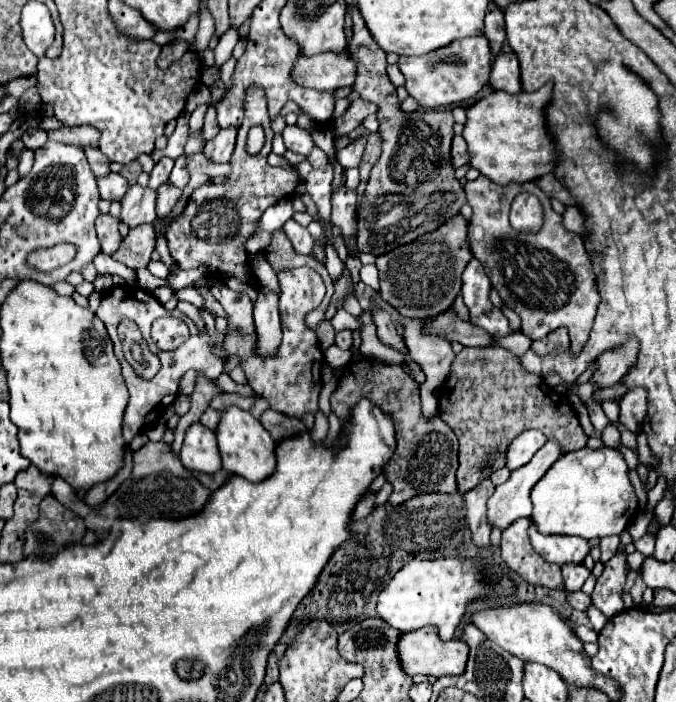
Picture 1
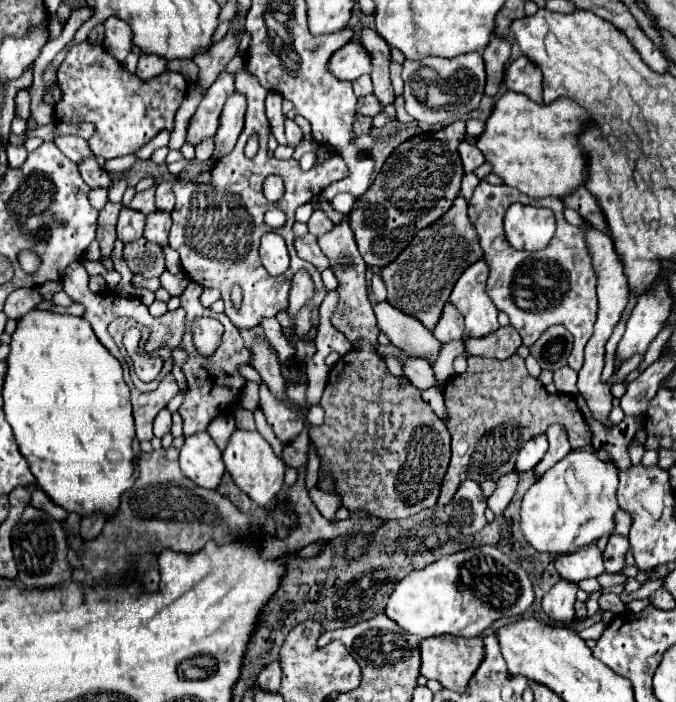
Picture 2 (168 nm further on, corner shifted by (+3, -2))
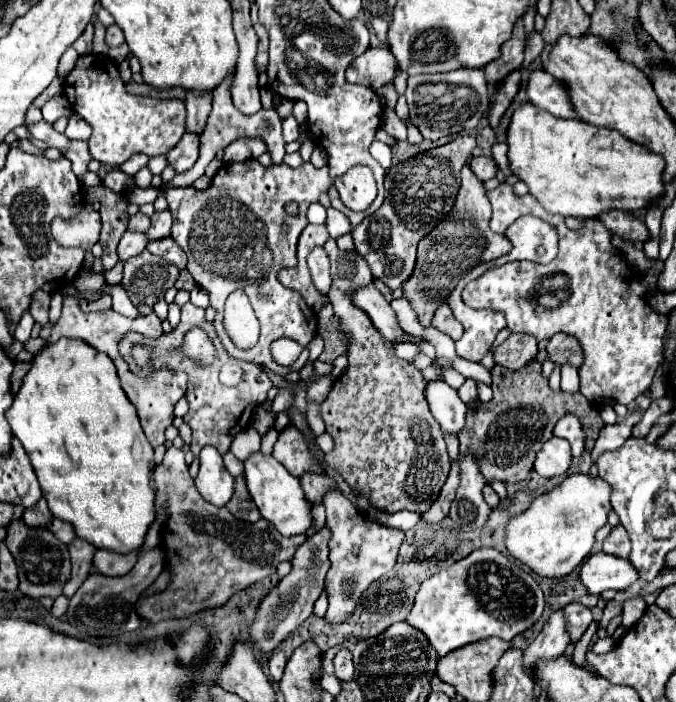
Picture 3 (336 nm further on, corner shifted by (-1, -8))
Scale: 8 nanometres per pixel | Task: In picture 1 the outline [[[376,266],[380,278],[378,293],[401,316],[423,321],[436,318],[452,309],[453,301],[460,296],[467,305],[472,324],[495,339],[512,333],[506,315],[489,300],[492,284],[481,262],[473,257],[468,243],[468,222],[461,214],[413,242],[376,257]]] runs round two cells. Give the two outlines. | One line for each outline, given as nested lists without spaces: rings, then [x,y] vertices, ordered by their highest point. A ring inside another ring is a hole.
[[[458,214],[434,231],[376,257],[380,278],[378,293],[401,316],[423,321],[436,318],[452,309],[453,301],[460,295],[464,268],[472,258],[468,243],[468,222]]]
[[[473,257],[464,268],[459,296],[467,305],[470,322],[498,339],[508,336],[512,330],[506,315],[489,300],[491,291],[492,284],[483,265]]]

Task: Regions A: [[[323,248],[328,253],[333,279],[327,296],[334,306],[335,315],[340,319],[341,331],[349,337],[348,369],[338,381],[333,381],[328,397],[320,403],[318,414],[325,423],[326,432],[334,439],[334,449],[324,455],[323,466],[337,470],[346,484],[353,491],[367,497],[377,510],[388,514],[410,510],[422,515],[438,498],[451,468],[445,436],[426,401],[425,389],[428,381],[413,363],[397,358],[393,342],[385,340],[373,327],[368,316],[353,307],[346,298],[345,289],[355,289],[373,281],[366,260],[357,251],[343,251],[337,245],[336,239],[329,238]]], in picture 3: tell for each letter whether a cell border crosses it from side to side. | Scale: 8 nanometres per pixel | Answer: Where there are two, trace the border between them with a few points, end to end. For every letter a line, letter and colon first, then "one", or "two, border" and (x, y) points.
A: one

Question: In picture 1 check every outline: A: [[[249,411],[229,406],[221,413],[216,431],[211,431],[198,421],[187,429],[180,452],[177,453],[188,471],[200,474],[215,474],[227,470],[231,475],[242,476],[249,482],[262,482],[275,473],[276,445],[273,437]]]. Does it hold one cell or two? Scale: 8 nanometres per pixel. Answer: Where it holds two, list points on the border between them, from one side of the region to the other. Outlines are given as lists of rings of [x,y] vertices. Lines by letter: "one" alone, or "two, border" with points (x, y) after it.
A: two, border (214, 431), (218, 450), (222, 468)

